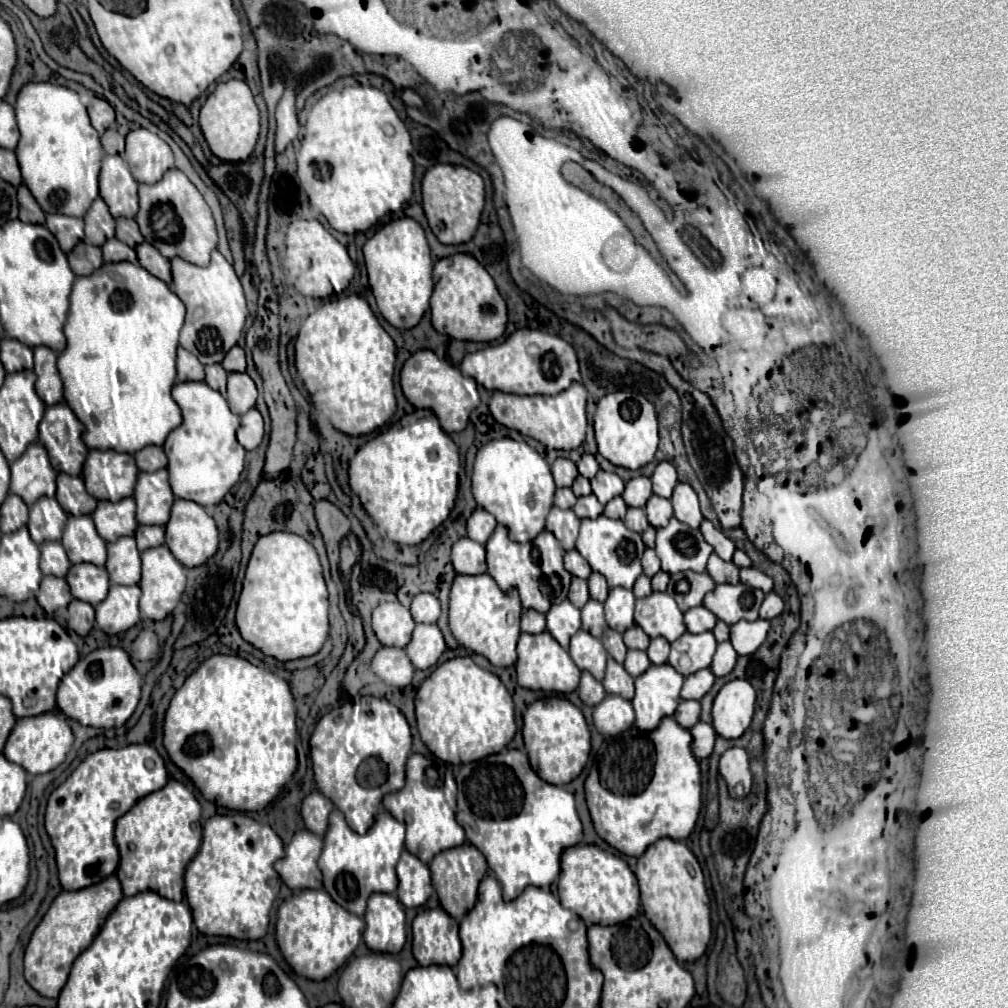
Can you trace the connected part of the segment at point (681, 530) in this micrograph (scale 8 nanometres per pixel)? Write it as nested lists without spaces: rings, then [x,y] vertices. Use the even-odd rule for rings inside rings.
[[[671,518],[665,528],[657,530],[655,552],[661,560],[661,568],[669,574],[677,574],[685,570],[705,572],[713,548],[705,542],[699,530]]]

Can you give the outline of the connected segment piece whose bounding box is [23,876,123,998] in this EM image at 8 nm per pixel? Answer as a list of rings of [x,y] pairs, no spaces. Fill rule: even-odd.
[[[107,876],[105,880],[91,884],[89,888],[81,888],[77,892],[63,890],[35,928],[27,948],[25,948],[25,980],[47,998],[57,998],[69,972],[75,962],[75,958],[91,944],[95,934],[99,932],[101,924],[109,916],[109,912],[119,904],[123,898],[121,884],[117,876]]]

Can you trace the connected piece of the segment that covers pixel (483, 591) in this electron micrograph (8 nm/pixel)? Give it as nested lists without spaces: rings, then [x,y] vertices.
[[[457,574],[449,594],[449,626],[453,636],[467,650],[485,656],[493,666],[513,666],[517,662],[517,638],[521,634],[519,618],[523,606],[517,592],[503,592],[489,574]]]

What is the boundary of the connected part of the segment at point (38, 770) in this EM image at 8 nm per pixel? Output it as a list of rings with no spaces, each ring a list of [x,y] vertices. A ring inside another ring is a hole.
[[[45,712],[31,718],[19,718],[7,738],[3,754],[7,760],[21,764],[29,774],[45,774],[57,768],[65,760],[71,746],[73,746],[73,732],[69,724],[63,718],[55,716],[53,712]]]

